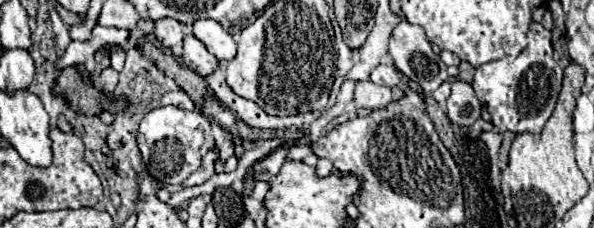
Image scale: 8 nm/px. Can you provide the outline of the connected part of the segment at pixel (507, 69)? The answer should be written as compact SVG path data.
M531 23L529 27L529 45L513 61L491 61L479 65L475 71L473 89L489 109L491 123L499 131L513 133L533 133L539 135L547 119L551 117L563 81L563 69L553 57L551 31L541 23Z

